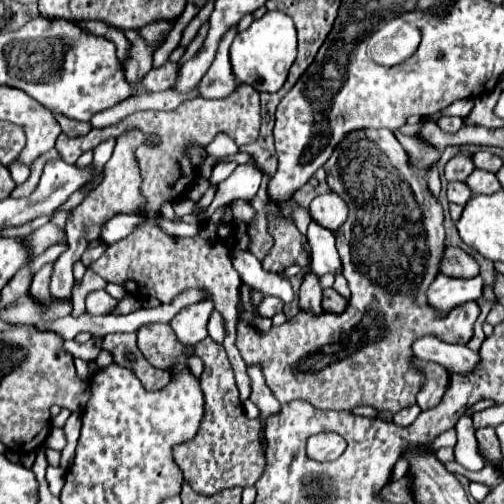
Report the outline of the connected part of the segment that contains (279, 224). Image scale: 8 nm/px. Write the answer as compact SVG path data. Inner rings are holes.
M266 201L266 219L268 219L268 233L274 239L274 247L264 257L262 267L266 271L282 273L288 265L306 265L310 261L306 249L306 237L296 229L290 219L280 215L280 209Z

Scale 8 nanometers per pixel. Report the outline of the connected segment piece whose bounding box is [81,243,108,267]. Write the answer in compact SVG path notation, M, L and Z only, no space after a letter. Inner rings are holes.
M102 243L99 246L96 246L92 249L87 249L83 253L81 257L81 261L84 263L84 265L86 265L86 267L88 267L90 263L96 261L97 259L101 257L101 255L106 250L107 246L108 245L106 243Z

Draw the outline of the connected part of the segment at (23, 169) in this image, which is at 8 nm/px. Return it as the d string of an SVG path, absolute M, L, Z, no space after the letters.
M18 157L8 165L8 171L12 175L12 179L20 185L22 181L26 181L26 177L30 175L30 167L26 167L26 163L22 163Z

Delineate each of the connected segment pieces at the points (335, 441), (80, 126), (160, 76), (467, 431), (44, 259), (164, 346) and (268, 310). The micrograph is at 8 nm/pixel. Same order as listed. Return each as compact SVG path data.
M318 433L308 439L308 457L316 461L332 461L344 451L342 437L336 433Z
M56 115L56 119L58 119L60 127L62 127L62 133L66 133L68 137L80 137L80 135L86 135L86 133L92 129L92 125L90 125L90 123L70 121L70 119L60 117L60 115Z
M162 65L160 69L151 69L142 84L148 89L148 93L164 93L168 87L174 85L176 71L176 65Z
M462 415L456 425L457 443L454 447L455 460L469 471L479 471L484 462L478 453L475 429L472 427L472 417Z
M67 243L56 244L56 246L49 247L45 252L37 256L31 265L32 277L40 270L42 266L49 262L55 261L64 251L66 251L66 249L68 249Z
M150 323L138 329L138 349L158 369L166 369L176 357L176 337L166 323Z
M264 297L262 303L258 305L258 313L262 317L274 317L276 313L282 311L282 307L284 307L284 303L280 299L276 299L276 297Z

